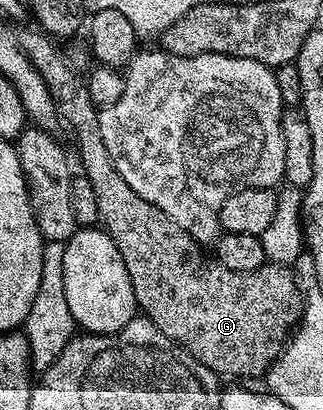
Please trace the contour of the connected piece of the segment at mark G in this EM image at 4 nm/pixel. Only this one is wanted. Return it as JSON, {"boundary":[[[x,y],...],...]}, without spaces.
{"boundary":[[[40,29],[16,32],[17,43],[25,56],[31,61],[33,68],[43,77],[43,85],[53,98],[57,107],[60,122],[73,127],[73,139],[77,142],[77,155],[81,158],[80,170],[91,181],[91,189],[95,189],[95,205],[99,205],[100,226],[115,241],[119,253],[123,257],[123,265],[127,265],[127,277],[131,277],[131,289],[138,308],[143,310],[144,318],[149,319],[163,332],[168,339],[175,341],[207,369],[217,372],[218,376],[234,375],[234,380],[249,381],[264,376],[273,362],[281,356],[285,344],[289,342],[295,328],[301,322],[303,314],[303,292],[297,276],[288,266],[266,262],[264,267],[254,271],[236,271],[227,269],[216,261],[205,260],[202,244],[196,243],[186,231],[167,213],[155,209],[151,201],[143,201],[119,177],[119,169],[111,161],[107,153],[107,145],[103,145],[103,137],[99,133],[98,107],[91,101],[91,93],[87,93],[86,76],[76,75],[65,64],[61,56],[58,40],[48,36]]]}

